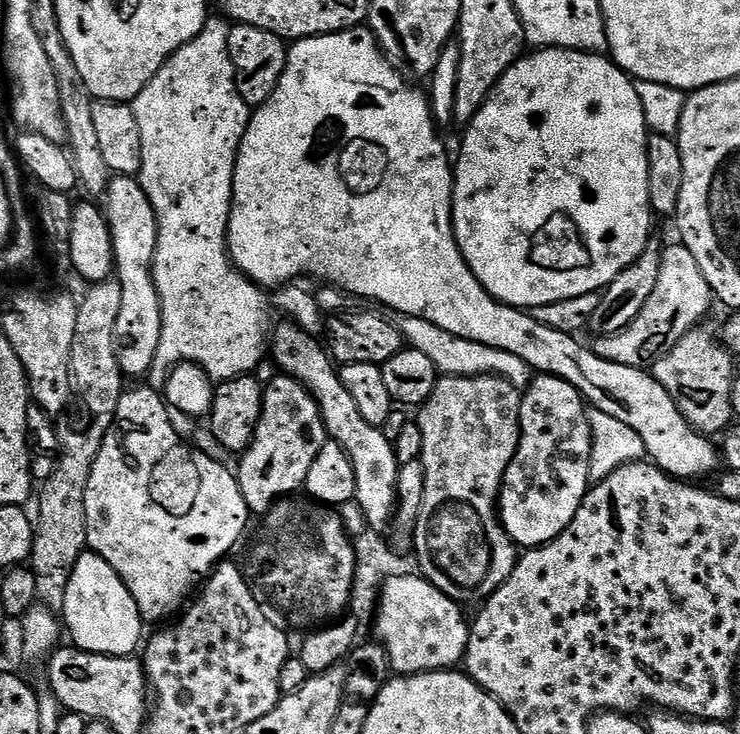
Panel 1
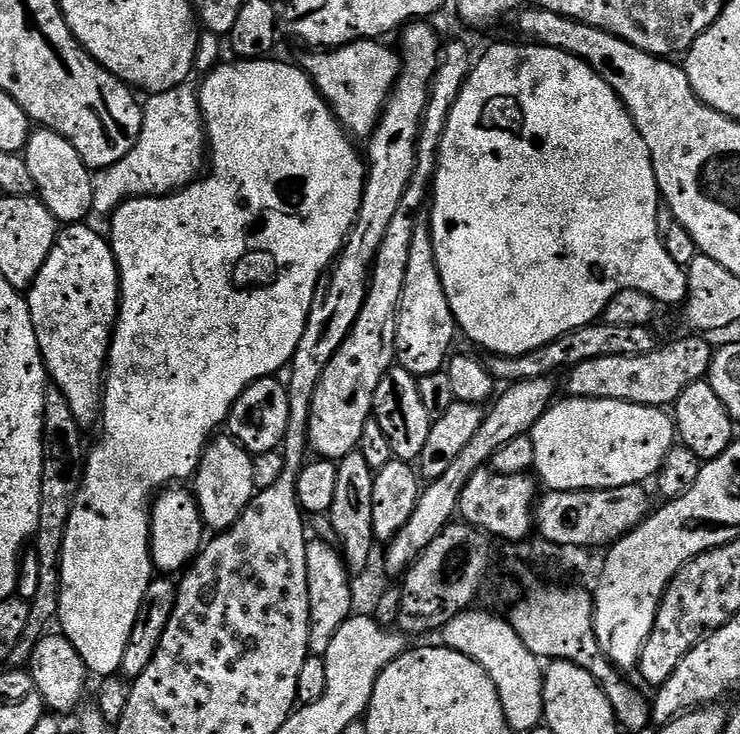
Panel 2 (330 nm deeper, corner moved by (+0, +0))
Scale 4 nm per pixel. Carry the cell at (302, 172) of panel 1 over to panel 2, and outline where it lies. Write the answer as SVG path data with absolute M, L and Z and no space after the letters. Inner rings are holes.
M261 58L258 60L237 59L235 61L236 64L221 62L203 77L204 85L199 85L198 95L200 98L200 113L204 115L204 123L206 125L206 148L210 153L210 168L212 164L212 173L210 173L208 177L205 175L203 178L197 178L193 180L187 188L182 188L179 192L174 192L166 196L142 196L135 200L128 200L126 203L121 204L110 216L110 220L112 220L112 236L110 235L110 243L112 253L116 259L116 265L120 271L120 315L116 321L116 327L112 330L112 345L108 347L108 362L106 365L104 394L102 397L102 428L104 424L104 433L101 434L100 441L98 441L93 448L91 445L90 451L87 453L84 466L84 485L78 490L78 498L74 502L74 510L70 510L70 518L66 526L66 538L64 539L62 550L60 551L60 614L58 617L58 624L64 627L61 628L62 635L72 643L74 650L78 650L78 654L82 658L82 662L88 667L89 673L96 675L97 672L97 677L100 678L115 676L120 672L122 654L126 654L126 642L130 642L130 630L134 630L134 622L138 618L138 610L142 606L142 598L146 594L148 583L154 578L151 513L154 497L161 490L167 489L173 482L191 481L197 474L197 468L200 464L200 460L203 458L204 449L208 447L213 437L225 427L230 410L234 406L234 402L237 398L239 398L255 380L260 380L264 376L275 377L277 375L276 371L278 371L280 367L283 369L285 365L291 361L294 350L306 330L306 322L308 321L308 315L310 314L312 305L317 303L318 289L321 287L322 277L329 271L333 261L339 257L340 249L343 248L345 240L348 239L350 230L356 221L360 203L364 197L364 182L366 179L365 157L361 155L361 153L360 156L356 153L355 146L351 144L353 141L350 139L349 133L346 131L344 125L341 124L340 119L332 113L332 107L324 100L324 96L317 90L316 84L313 82L311 76L304 71L303 67L296 65L295 68L292 64L283 64L282 61L276 59L277 58Z

